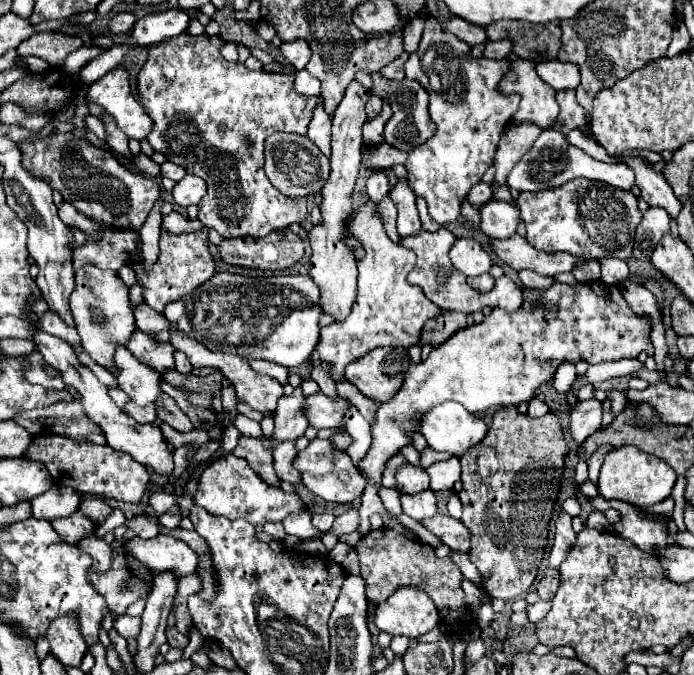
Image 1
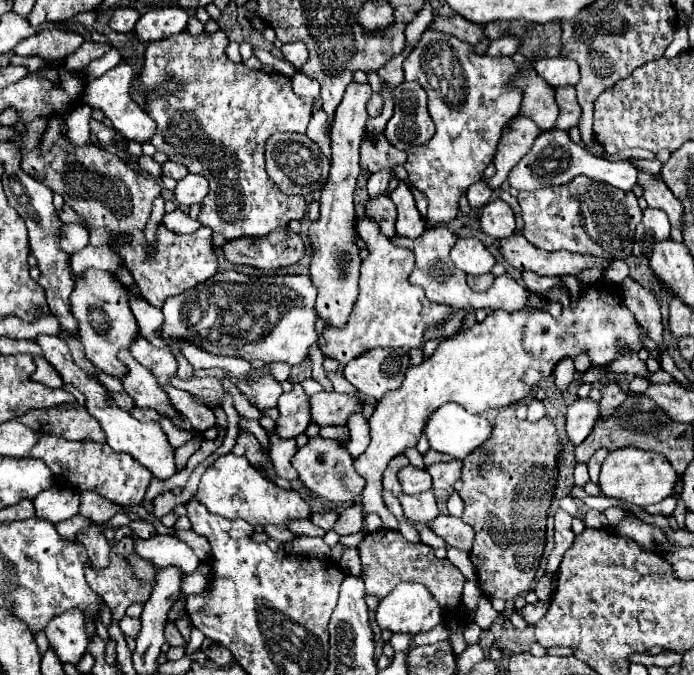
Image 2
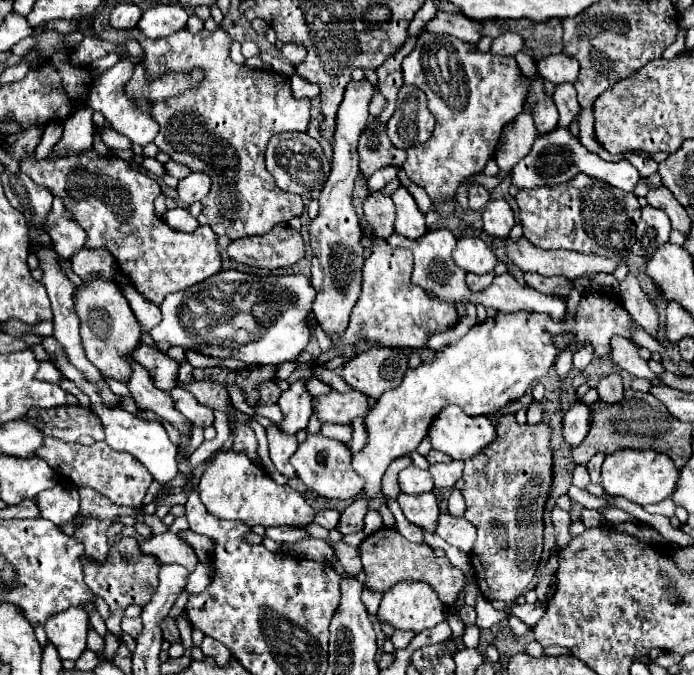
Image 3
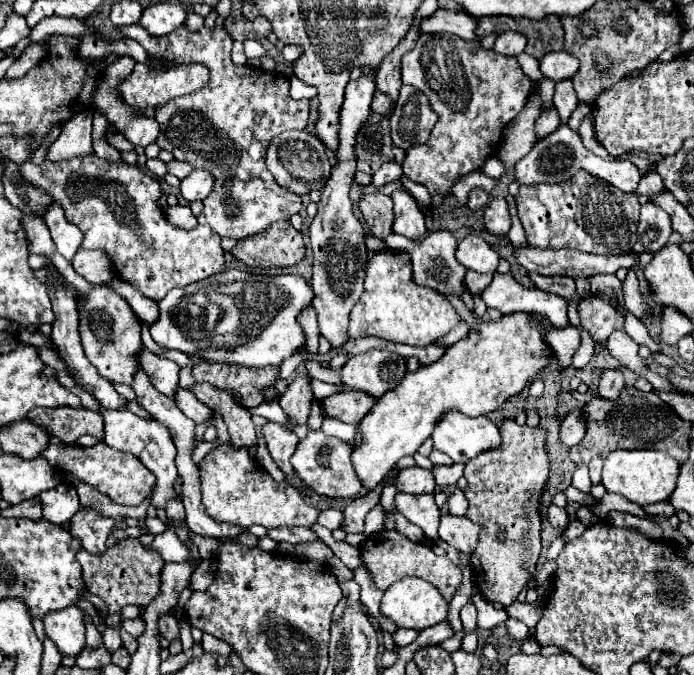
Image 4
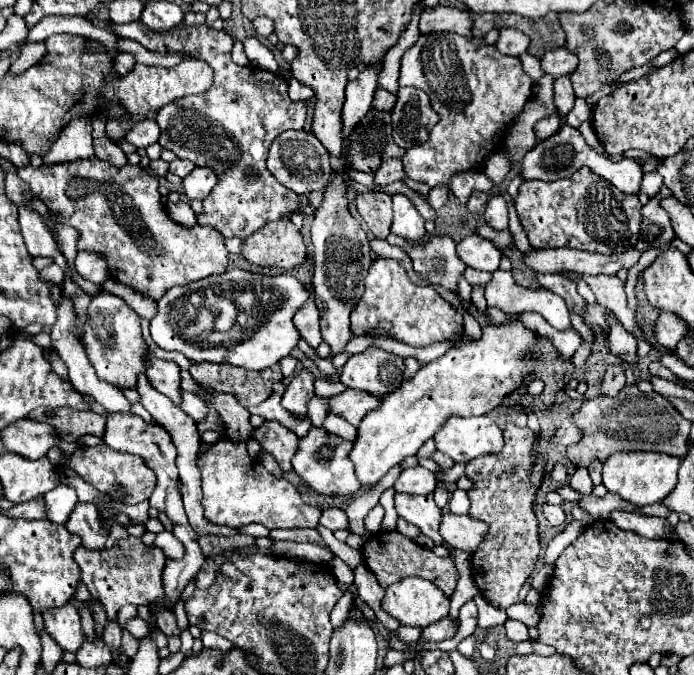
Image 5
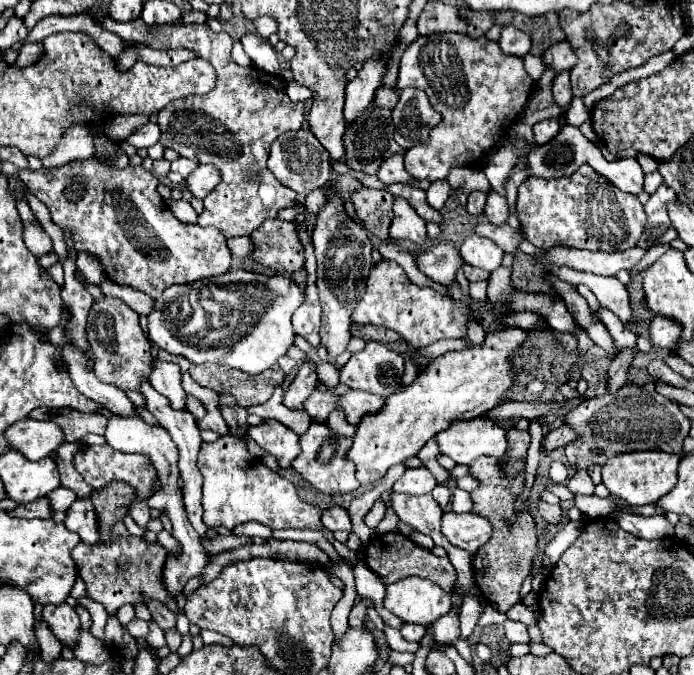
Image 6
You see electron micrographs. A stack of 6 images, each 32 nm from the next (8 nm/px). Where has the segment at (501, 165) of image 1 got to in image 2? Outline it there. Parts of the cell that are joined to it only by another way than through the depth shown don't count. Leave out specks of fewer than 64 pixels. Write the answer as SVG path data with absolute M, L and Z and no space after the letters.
M516 116L510 124L503 129L497 152L493 158L496 160L496 174L486 180L488 188L498 188L514 168L514 164L528 154L534 140L541 134L541 130L532 125L532 120L526 116Z

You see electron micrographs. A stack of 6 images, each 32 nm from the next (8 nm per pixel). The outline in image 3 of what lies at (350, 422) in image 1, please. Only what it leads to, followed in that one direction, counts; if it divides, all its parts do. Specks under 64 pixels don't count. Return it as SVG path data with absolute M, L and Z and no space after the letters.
M354 420L352 426L354 426L354 436L352 436L352 442L350 442L350 450L358 452L358 448L362 448L364 442L366 442L366 432L364 432L364 426L362 426L362 420Z

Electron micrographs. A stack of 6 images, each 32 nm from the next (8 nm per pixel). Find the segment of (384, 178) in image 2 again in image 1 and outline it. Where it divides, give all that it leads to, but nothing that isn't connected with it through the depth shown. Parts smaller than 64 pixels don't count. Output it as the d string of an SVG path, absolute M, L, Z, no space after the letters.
M384 170L380 172L374 172L368 182L366 182L366 192L370 196L370 200L380 200L384 196L388 196L390 192L390 186L388 186L388 176Z

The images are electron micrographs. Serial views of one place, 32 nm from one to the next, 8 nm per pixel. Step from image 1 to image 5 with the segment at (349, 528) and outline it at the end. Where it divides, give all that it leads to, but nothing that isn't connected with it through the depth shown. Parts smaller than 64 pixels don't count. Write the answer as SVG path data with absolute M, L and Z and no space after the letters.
M402 466L390 468L388 474L386 474L378 484L374 484L374 486L368 488L366 492L358 494L358 496L350 502L350 506L346 508L346 514L348 514L348 520L350 520L350 532L354 532L354 534L362 536L364 540L368 540L370 532L368 532L366 526L364 526L364 518L366 518L366 514L378 504L380 494L382 494L384 490L388 490L388 488L394 486L394 480L396 480L400 474L402 474Z

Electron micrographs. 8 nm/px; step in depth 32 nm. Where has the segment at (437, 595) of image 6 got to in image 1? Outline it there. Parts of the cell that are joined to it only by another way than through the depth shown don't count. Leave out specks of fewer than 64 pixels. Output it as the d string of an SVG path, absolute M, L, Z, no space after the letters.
M400 586L376 606L374 624L388 634L416 638L440 624L440 614L430 596L416 586Z

